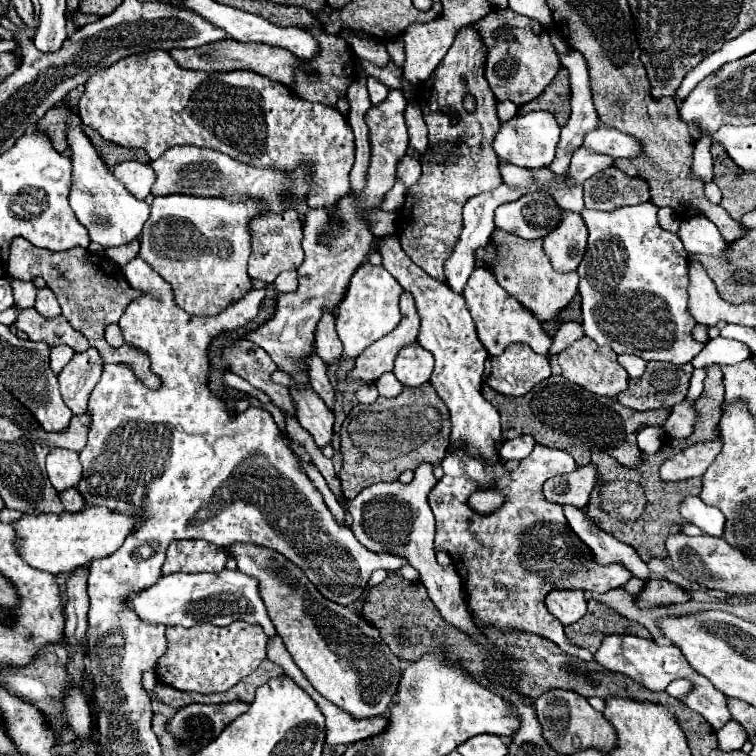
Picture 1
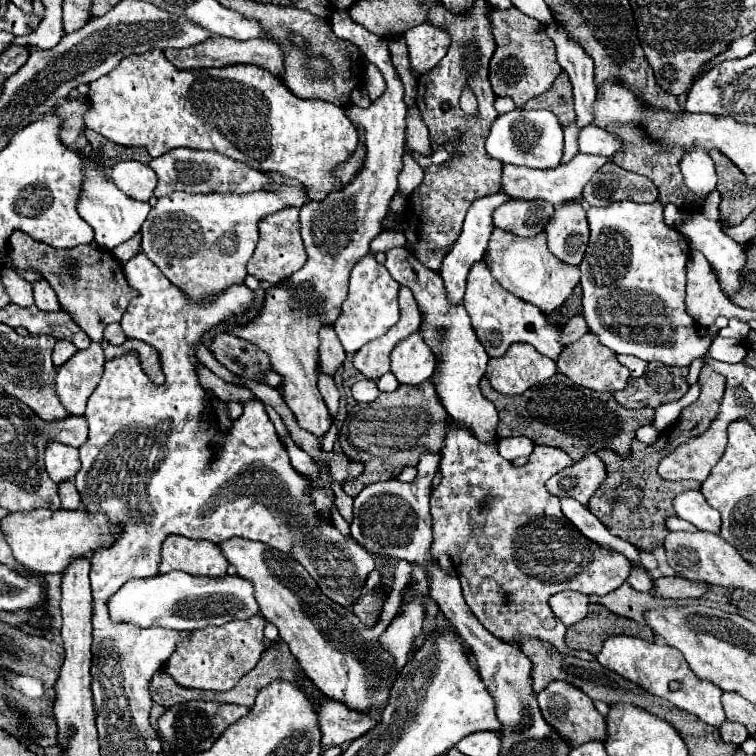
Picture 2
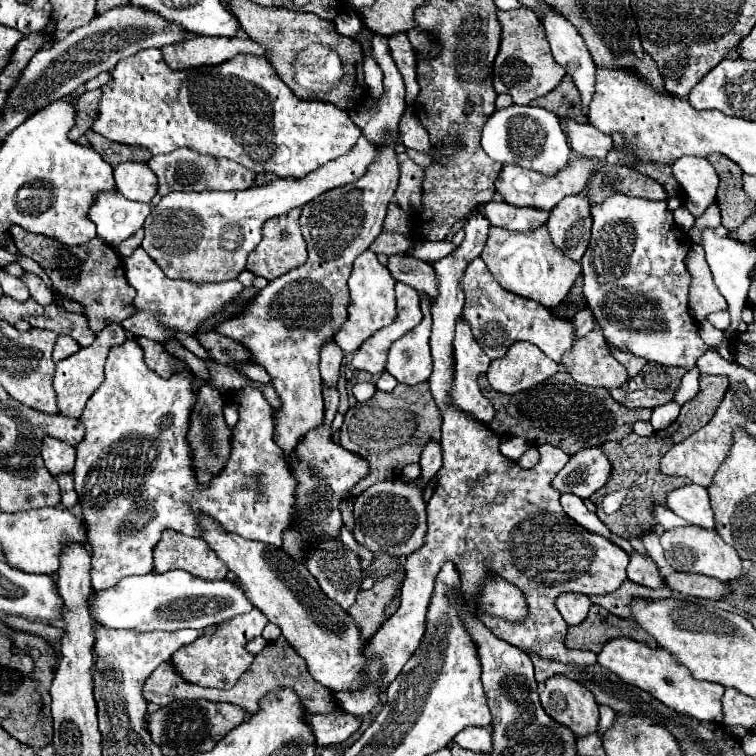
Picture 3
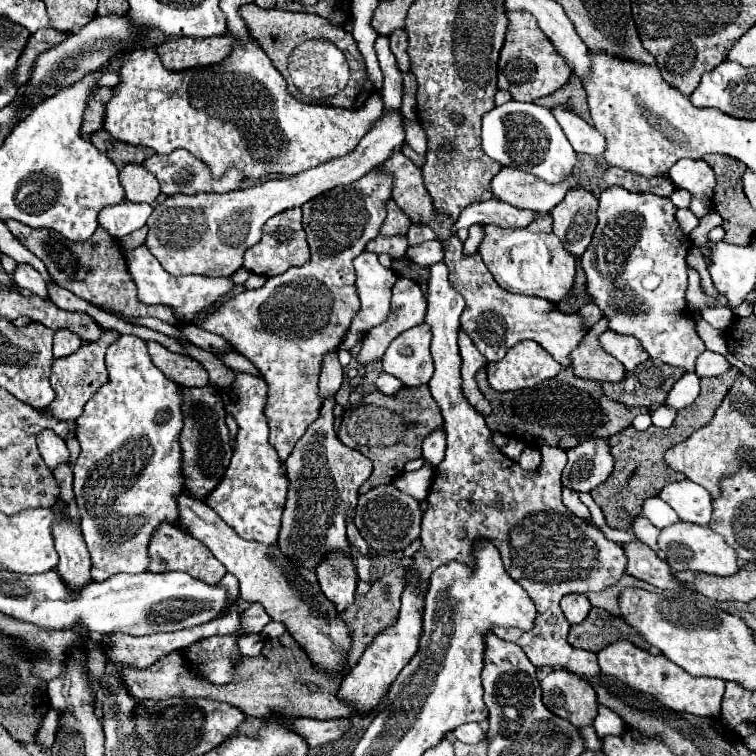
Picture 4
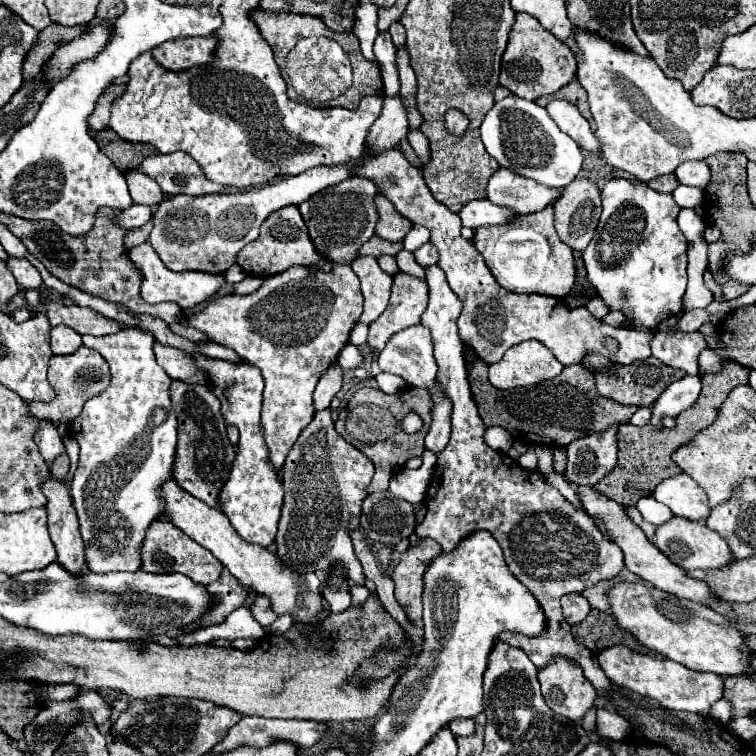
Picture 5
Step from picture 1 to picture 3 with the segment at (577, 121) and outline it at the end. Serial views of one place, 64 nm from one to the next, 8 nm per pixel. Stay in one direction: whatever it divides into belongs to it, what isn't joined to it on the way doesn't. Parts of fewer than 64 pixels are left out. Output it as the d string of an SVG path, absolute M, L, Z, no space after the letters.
M546 4L542 24L546 28L546 38L552 46L552 56L572 76L582 98L582 112L588 116L588 104L594 96L596 84L596 64L592 62L584 40L562 14L556 14L556 10Z

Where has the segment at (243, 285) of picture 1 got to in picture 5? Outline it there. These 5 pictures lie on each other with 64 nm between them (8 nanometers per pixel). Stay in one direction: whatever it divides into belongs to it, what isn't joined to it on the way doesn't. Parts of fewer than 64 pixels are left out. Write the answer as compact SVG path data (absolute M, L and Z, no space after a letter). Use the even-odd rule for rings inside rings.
M400 96L384 98L382 114L372 124L368 132L368 154L380 154L400 144L408 134L408 120L406 120L406 108L400 100ZM354 162L316 166L296 176L286 176L278 182L270 182L262 188L252 188L244 192L222 192L204 196L168 196L158 204L150 232L150 246L156 250L160 260L174 272L196 270L208 274L224 274L232 264L236 264L238 252L254 242L260 234L262 222L276 210L284 206L300 206L316 192L344 182L354 176Z

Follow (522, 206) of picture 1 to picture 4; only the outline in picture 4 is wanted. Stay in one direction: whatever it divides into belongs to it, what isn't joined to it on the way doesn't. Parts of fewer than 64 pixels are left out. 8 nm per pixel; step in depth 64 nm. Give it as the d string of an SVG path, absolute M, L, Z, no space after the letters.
M488 200L488 202L474 202L472 206L468 206L460 218L454 224L454 234L460 228L470 228L476 222L484 222L484 224L494 224L500 228L524 228L528 224L532 224L540 214L532 212L532 210L520 210L514 208L506 202L500 200Z

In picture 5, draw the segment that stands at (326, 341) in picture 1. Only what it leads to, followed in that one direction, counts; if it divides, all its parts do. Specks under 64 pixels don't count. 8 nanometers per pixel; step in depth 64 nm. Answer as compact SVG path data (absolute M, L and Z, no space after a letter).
M332 364L322 376L320 376L320 382L316 386L316 392L314 392L314 404L316 404L316 410L324 410L330 406L332 398L336 396L336 392L340 390L342 386L342 368L338 364Z

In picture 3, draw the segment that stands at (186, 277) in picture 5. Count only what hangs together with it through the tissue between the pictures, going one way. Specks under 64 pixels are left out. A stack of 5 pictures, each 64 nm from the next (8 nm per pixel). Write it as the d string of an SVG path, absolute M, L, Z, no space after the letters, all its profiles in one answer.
M138 248L132 256L124 260L124 272L132 288L138 292L134 298L136 312L122 322L122 328L134 336L150 338L158 344L164 344L168 340L174 340L176 332L194 336L202 322L218 314L224 306L232 304L244 290L244 286L238 280L232 282L220 282L212 286L196 286L192 282L184 280L170 280L158 266L152 262L152 258L144 252L144 248Z

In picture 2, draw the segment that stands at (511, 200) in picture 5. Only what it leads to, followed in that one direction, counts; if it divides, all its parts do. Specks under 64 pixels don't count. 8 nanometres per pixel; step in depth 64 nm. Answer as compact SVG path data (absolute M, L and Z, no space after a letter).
M578 152L572 162L552 168L552 170L534 170L534 168L520 168L512 164L504 164L502 172L502 190L508 192L512 200L522 200L522 198L540 198L552 204L562 204L572 198L580 198L584 184L592 178L596 170L600 170L606 162L610 162L607 157L592 154L582 154Z

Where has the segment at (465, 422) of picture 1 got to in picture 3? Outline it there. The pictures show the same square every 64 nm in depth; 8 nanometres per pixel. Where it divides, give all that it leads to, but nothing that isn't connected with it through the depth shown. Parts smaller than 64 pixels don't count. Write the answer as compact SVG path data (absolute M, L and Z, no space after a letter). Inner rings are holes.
M392 254L388 256L388 270L396 282L412 286L420 298L426 296L432 302L438 296L438 280L432 264L408 254ZM462 316L458 318L456 334L454 334L452 346L454 346L454 384L452 384L452 388L448 390L448 396L450 396L448 402L450 402L454 408L458 408L460 412L464 412L464 414L468 414L468 416L480 420L482 424L490 424L490 422L494 420L494 408L492 408L492 404L482 396L482 392L480 392L480 388L478 388L478 376L488 370L490 358L484 354L484 350L480 348L480 344L474 340L472 330L470 330L468 322L464 322Z

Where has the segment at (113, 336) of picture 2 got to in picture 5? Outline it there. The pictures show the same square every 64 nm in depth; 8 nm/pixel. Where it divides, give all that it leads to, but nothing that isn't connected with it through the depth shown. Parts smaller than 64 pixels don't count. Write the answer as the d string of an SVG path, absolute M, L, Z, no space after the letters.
M80 346L74 354L52 356L50 368L48 368L48 382L54 388L56 398L48 404L32 404L30 412L40 420L66 424L66 422L72 422L82 412L82 406L86 404L86 400L90 400L92 396L98 396L106 388L106 384L110 382L110 370L100 352Z

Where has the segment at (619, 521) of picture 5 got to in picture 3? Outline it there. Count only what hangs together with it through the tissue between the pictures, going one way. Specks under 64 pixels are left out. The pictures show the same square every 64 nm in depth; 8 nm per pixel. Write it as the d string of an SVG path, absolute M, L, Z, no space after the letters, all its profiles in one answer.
M632 552L630 566L628 566L628 578L636 584L648 586L648 588L664 588L664 580L658 574L658 566L652 558L644 558L638 552Z

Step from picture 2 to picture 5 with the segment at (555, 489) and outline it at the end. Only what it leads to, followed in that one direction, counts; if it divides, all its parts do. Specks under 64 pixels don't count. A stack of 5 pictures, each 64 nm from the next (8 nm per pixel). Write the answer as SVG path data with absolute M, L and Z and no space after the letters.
M612 426L612 430L606 430L606 434L590 434L576 442L572 442L566 448L568 454L568 466L566 466L566 480L574 486L594 486L598 484L614 466L616 466L616 430L618 426Z

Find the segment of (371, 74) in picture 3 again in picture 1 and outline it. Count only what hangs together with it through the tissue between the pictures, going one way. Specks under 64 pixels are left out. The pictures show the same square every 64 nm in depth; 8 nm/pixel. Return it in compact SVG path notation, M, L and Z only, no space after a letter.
M368 78L368 92L370 92L372 106L384 102L386 96L388 96L388 90L384 90L384 86L380 86L380 82L376 82L374 78Z

